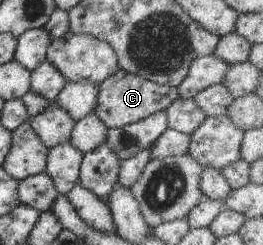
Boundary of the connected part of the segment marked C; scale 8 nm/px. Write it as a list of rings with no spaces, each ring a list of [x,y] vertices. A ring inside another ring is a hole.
[[[121,68],[98,87],[99,92],[97,92],[97,102],[93,113],[103,122],[107,130],[135,123],[155,112],[163,112],[179,98],[178,89],[175,87],[155,84]]]

